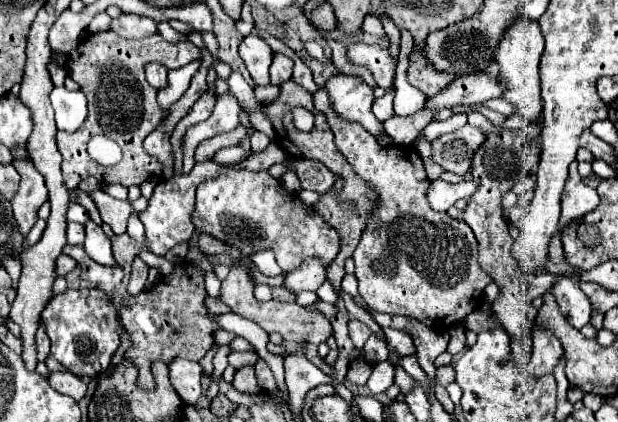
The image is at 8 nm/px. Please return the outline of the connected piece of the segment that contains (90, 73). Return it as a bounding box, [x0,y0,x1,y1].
[58,30,202,190]

